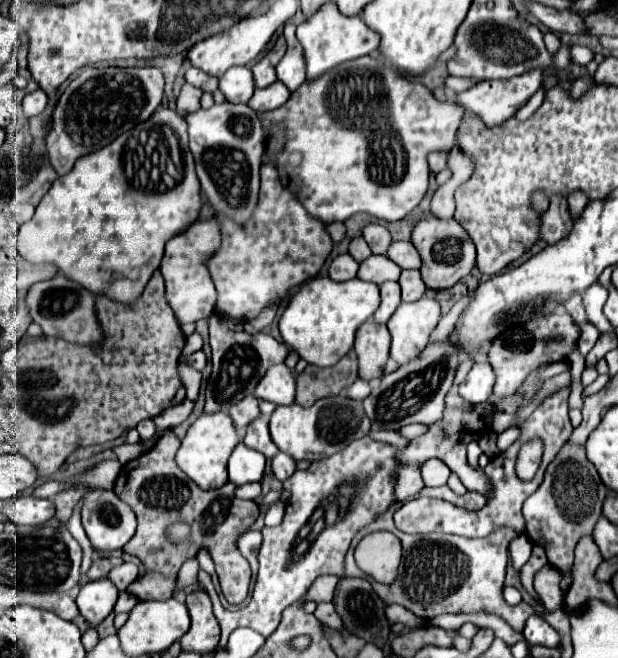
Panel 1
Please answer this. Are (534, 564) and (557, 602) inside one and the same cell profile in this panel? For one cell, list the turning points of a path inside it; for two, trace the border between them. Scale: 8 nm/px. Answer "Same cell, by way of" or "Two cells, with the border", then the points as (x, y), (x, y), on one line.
Two cells, with the border (543, 606), (543, 600), (536, 593), (533, 582), (538, 571), (548, 563)

